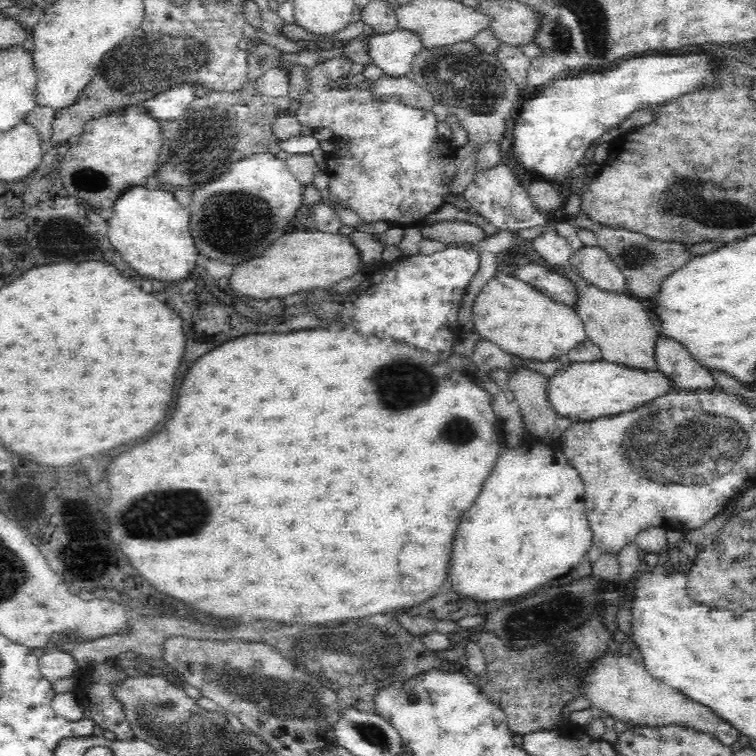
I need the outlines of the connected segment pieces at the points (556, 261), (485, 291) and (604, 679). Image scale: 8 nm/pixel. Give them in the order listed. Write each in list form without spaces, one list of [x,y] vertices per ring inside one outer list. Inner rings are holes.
[[[554,229],[546,230],[546,232],[531,241],[534,252],[548,266],[560,266],[562,268],[568,265],[568,258],[572,254],[572,248],[566,243],[566,239],[558,236]]]
[[[497,272],[486,282],[472,306],[472,320],[474,326],[471,330],[478,334],[479,340],[486,340],[499,346],[504,352],[513,353],[520,358],[539,360],[540,362],[563,359],[564,355],[574,348],[580,340],[586,338],[581,318],[572,309],[552,301],[544,293],[536,290],[531,284],[520,280],[517,276]]]
[[[607,655],[591,674],[591,684],[584,694],[591,700],[591,707],[605,709],[615,720],[625,720],[631,726],[636,724],[662,725],[673,721],[683,721],[702,732],[712,732],[722,744],[734,744],[741,732],[727,720],[705,704],[696,702],[689,696],[674,690],[669,684],[652,676],[646,667],[631,657]]]

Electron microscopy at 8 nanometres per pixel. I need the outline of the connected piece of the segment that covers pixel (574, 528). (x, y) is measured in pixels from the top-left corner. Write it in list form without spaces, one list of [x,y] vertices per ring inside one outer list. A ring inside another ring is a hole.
[[[538,444],[532,448],[502,450],[472,508],[464,512],[456,528],[446,576],[450,590],[476,602],[510,600],[570,572],[592,543],[583,503],[584,487],[580,477],[564,456],[556,454],[556,460],[548,460],[546,448]]]

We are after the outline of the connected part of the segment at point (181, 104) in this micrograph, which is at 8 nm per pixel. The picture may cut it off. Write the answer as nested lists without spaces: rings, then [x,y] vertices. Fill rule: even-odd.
[[[182,84],[140,102],[138,107],[142,107],[146,115],[158,122],[171,121],[184,114],[194,99],[193,87]]]

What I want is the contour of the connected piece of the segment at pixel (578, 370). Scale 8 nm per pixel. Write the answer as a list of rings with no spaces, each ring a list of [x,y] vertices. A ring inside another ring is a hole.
[[[567,362],[545,380],[545,398],[557,416],[568,418],[572,423],[594,420],[600,416],[612,416],[668,392],[670,384],[662,373],[633,371],[622,365],[598,362]]]

